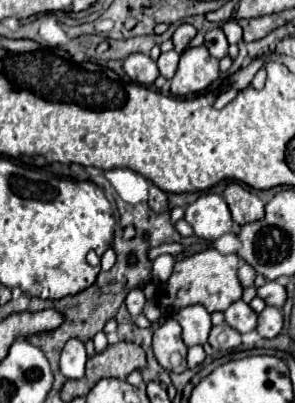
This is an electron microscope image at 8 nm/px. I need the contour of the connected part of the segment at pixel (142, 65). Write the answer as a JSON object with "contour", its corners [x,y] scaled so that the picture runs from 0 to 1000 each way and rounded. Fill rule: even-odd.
{"contour":[[[488,132],[441,136],[420,151],[420,176],[447,201],[461,201],[475,211],[515,211],[529,201],[529,191],[542,186],[529,151],[515,151],[508,136],[488,136]]]}

